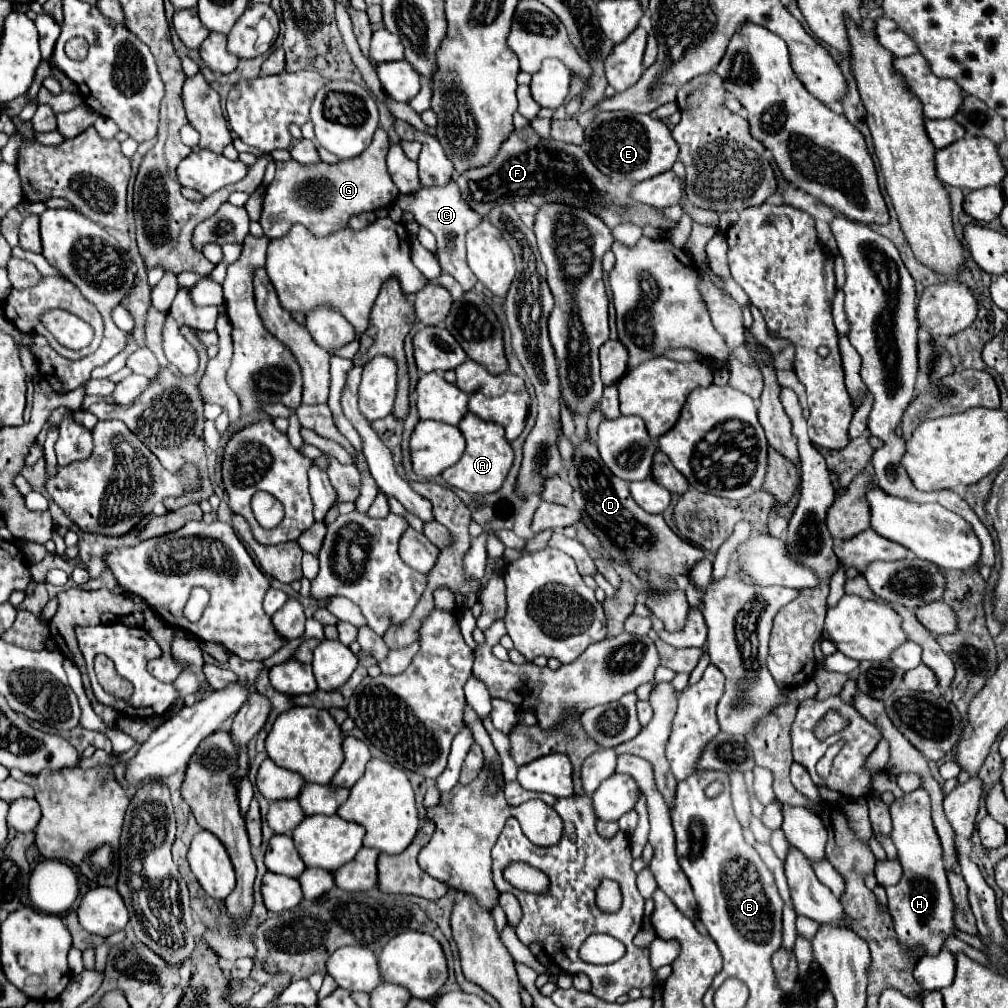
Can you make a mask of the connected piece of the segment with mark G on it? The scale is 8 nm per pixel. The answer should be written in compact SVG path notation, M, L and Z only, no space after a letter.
M379 127L373 135L371 145L359 157L353 157L349 161L341 161L337 165L317 163L317 167L301 165L293 159L287 163L277 163L275 179L265 191L263 213L259 221L265 237L279 239L287 235L293 225L303 225L313 235L325 237L347 227L351 215L373 211L377 207L389 207L397 199L399 189L391 181L385 167L387 147L387 133Z

